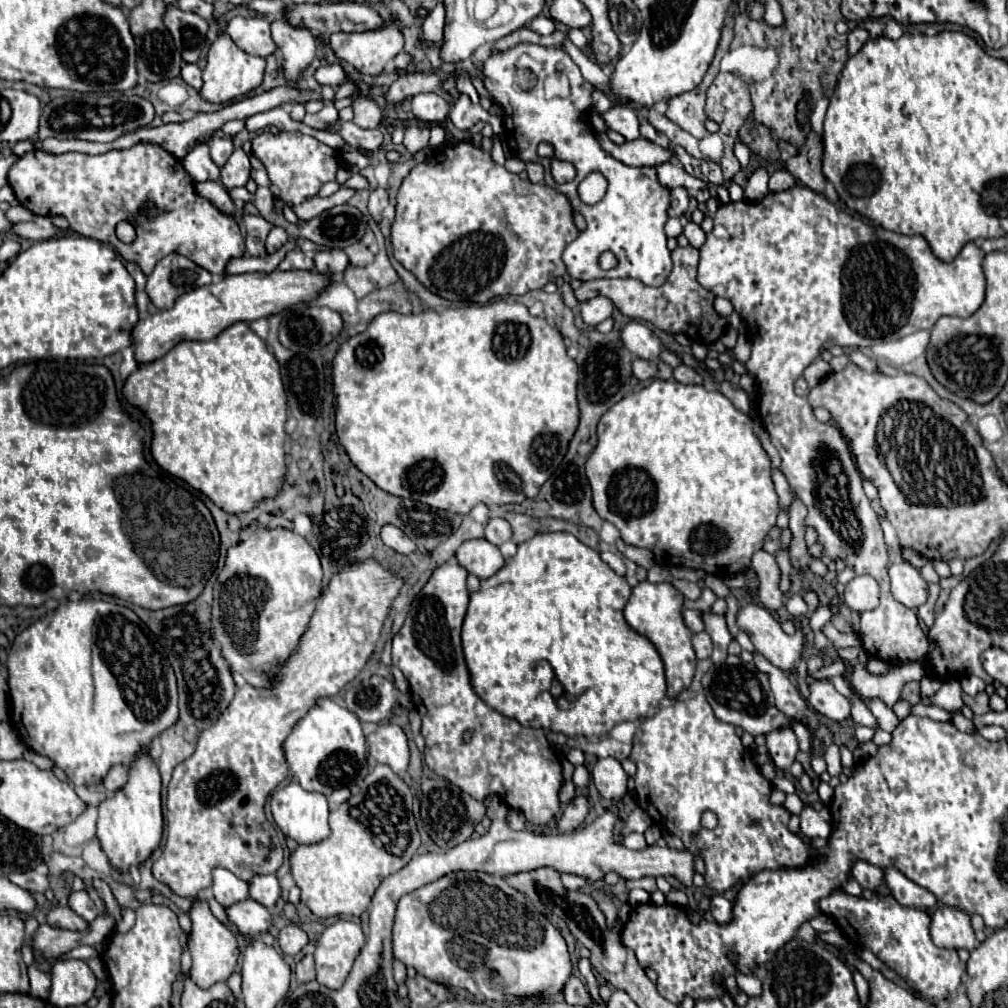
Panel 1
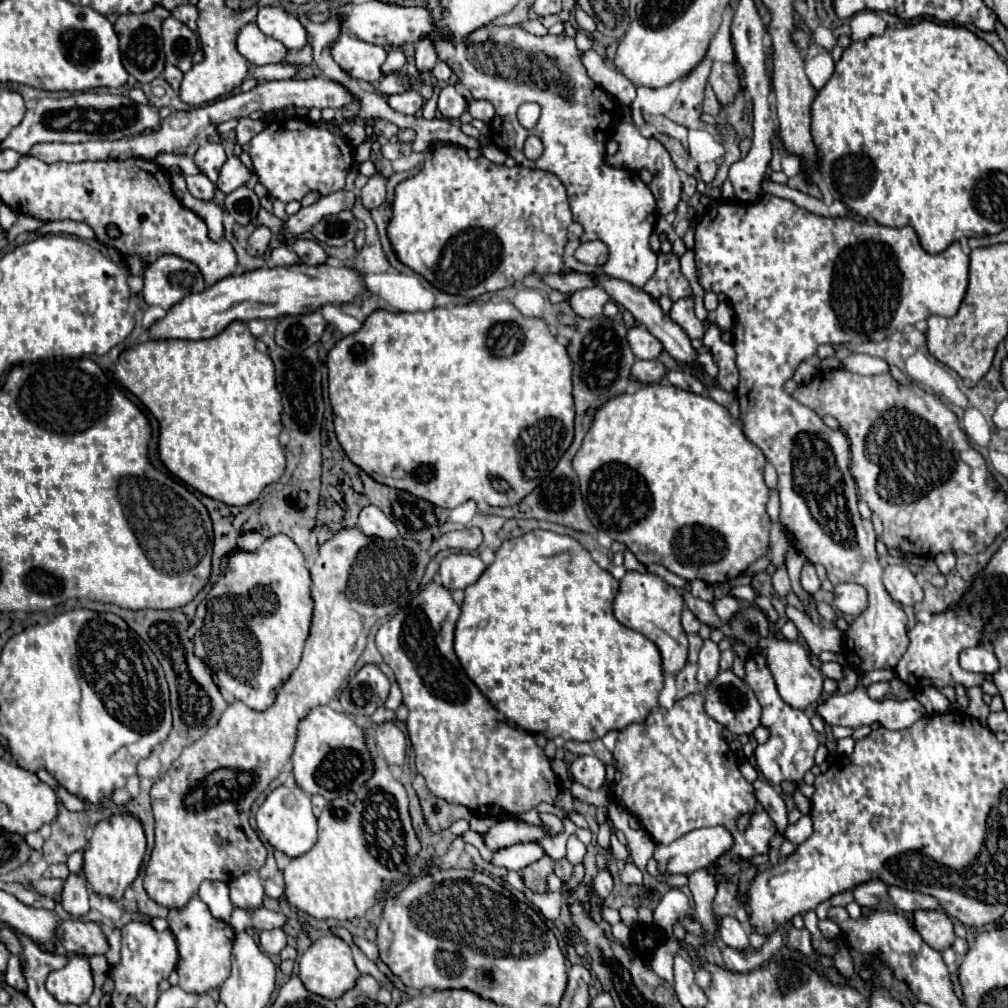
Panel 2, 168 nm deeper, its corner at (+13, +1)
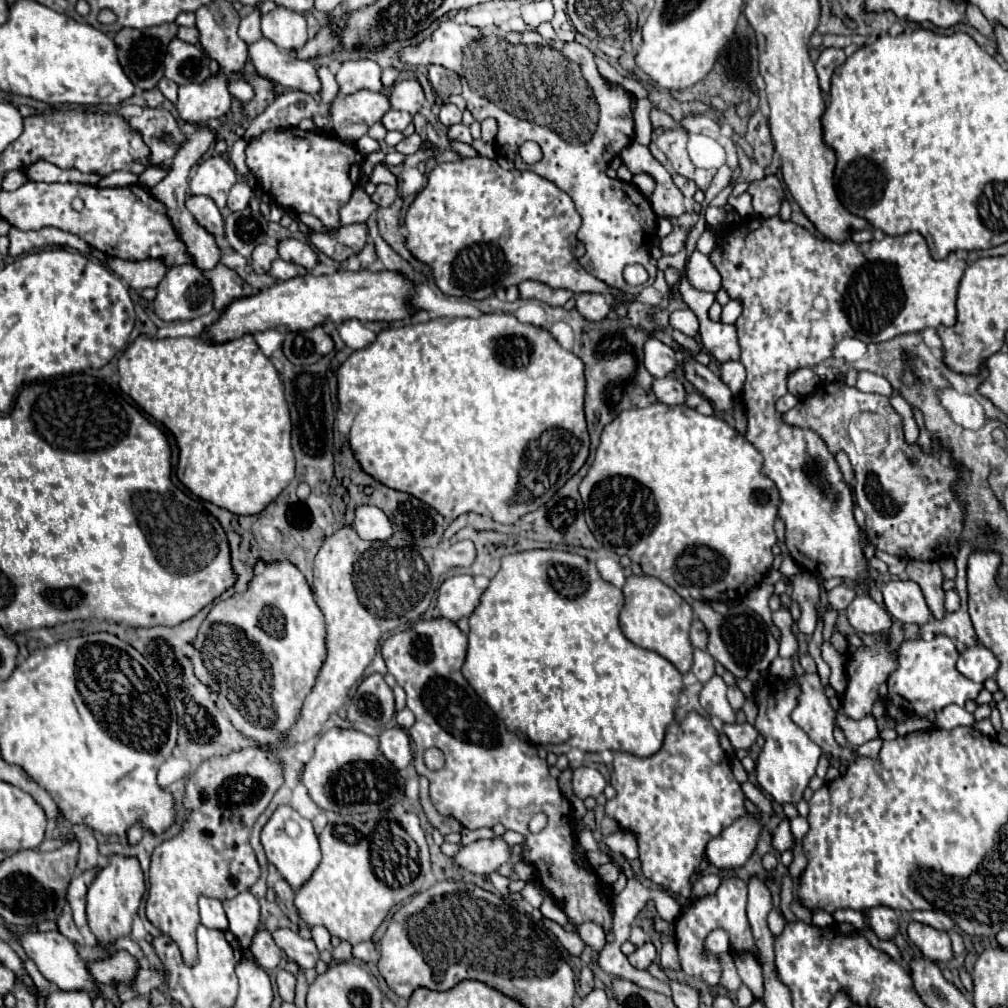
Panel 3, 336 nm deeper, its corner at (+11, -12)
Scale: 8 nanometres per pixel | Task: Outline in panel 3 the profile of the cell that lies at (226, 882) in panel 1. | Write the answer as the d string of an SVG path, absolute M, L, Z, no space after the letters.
M200 897L200 919L202 919L204 927L220 929L220 931L228 929L228 919L222 911L222 901L218 901L218 899Z

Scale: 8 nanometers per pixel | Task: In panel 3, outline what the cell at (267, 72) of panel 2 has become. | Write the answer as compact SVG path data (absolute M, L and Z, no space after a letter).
M242 79L230 81L230 83L228 83L228 91L230 91L230 95L234 95L234 97L240 99L240 101L250 101L250 99L254 97L252 87L250 87L246 81L242 81Z

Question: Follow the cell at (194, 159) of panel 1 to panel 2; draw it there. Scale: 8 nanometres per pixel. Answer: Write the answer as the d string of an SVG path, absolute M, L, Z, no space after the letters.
M172 166L170 168L172 174L182 174L186 184L188 184L188 190L194 198L200 198L200 200L212 200L214 198L214 184L204 176L204 174L198 174L198 176L190 176L190 174L184 174L178 166Z

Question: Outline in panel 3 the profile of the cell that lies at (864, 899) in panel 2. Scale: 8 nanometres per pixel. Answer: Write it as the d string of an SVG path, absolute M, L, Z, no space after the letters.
M880 905L880 907L866 911L866 917L868 917L870 929L876 933L878 939L890 941L898 933L898 915L894 909Z

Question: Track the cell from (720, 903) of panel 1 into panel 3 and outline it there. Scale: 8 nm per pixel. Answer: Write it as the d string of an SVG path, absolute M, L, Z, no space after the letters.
M748 953L734 955L734 963L736 963L742 983L752 991L756 999L760 999L764 995L764 979L762 979L762 967L756 961L756 957Z

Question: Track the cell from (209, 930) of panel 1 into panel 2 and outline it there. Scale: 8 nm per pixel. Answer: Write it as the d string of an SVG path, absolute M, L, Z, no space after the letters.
M192 896L182 908L172 908L168 914L168 924L178 942L180 960L176 972L180 976L180 988L186 992L202 994L216 986L222 986L230 974L230 954L234 944L232 928L226 922L216 920L198 896Z

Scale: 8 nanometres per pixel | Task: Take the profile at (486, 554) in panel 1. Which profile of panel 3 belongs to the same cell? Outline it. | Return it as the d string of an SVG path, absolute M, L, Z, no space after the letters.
M456 575L446 579L438 591L436 601L440 617L454 623L462 617L470 617L480 603L480 595L482 589L474 585L474 579L470 575Z

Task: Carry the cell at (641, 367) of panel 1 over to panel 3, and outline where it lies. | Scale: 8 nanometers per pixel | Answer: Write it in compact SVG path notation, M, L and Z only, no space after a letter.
M664 377L664 379L654 379L652 391L658 401L666 405L682 405L686 401L686 389L678 379Z

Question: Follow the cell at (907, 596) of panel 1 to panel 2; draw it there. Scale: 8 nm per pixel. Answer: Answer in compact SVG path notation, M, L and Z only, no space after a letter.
M888 564L884 568L884 586L890 598L902 606L914 606L922 600L922 586L918 584L916 576L904 564Z

